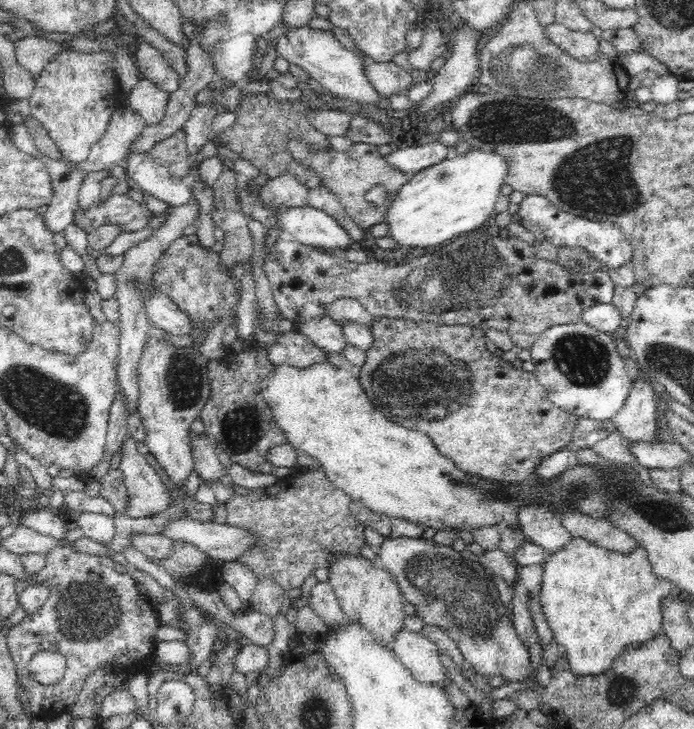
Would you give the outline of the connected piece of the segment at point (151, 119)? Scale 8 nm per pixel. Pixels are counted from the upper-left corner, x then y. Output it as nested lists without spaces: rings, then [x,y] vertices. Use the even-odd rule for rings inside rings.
[[[140,78],[128,94],[128,100],[126,106],[142,116],[147,125],[160,125],[169,104],[169,93],[151,80]]]

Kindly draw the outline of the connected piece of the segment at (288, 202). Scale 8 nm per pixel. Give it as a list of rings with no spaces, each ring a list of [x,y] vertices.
[[[283,175],[262,186],[260,198],[268,210],[286,210],[305,206],[309,192],[294,175]]]

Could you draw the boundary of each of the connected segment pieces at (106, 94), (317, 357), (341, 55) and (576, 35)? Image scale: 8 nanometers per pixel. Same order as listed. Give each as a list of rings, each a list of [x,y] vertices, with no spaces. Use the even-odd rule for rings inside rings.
[[[64,48],[46,64],[40,76],[35,78],[35,89],[29,98],[31,116],[44,125],[48,135],[57,143],[61,156],[66,162],[78,164],[88,159],[91,149],[106,133],[112,114],[119,108],[118,98],[121,89],[112,57],[108,50],[83,53],[73,48]]]
[[[298,330],[282,332],[278,342],[266,347],[268,359],[277,366],[286,364],[298,368],[310,368],[318,362],[326,362],[326,352],[316,346]]]
[[[308,25],[290,29],[276,39],[276,52],[277,56],[286,58],[290,65],[302,67],[310,79],[317,80],[328,92],[344,98],[348,103],[376,107],[383,103],[384,107],[390,107],[388,99],[379,95],[366,77],[365,61],[353,51],[347,50],[330,30],[312,29]]]
[[[556,22],[544,27],[546,37],[566,54],[582,62],[592,62],[600,50],[600,38],[592,31],[575,31]]]

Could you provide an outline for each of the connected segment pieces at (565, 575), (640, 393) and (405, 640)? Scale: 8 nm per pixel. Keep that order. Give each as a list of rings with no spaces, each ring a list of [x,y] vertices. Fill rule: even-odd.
[[[572,536],[564,550],[548,554],[543,566],[540,603],[546,621],[554,633],[553,640],[564,651],[571,672],[578,677],[590,677],[610,671],[613,663],[633,647],[642,647],[662,629],[661,602],[673,593],[672,583],[658,578],[652,570],[648,553],[641,546],[630,554],[620,554],[600,548],[585,538]]]
[[[636,378],[624,406],[614,414],[615,429],[627,445],[658,442],[658,403],[650,382]]]
[[[403,629],[394,638],[392,652],[418,682],[435,687],[438,682],[448,682],[447,668],[440,660],[439,647],[420,633]]]

